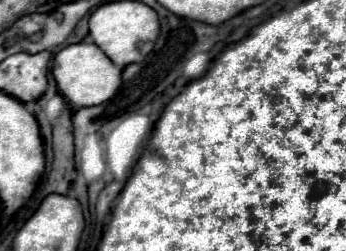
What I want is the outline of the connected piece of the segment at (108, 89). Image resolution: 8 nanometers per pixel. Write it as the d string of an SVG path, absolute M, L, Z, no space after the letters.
M93 42L69 44L63 50L59 50L53 58L53 76L57 80L59 92L73 110L107 102L109 98L115 96L115 92L121 86L121 68L115 66L107 58L107 54Z

